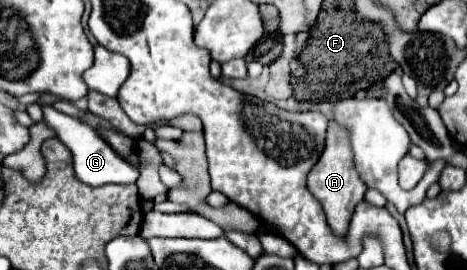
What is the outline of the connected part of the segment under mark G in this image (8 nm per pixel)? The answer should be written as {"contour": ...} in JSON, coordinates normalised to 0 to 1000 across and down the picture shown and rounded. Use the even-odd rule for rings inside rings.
{"contour":[[[90,389],[90,411],[94,411],[94,456],[111,470],[120,485],[120,507],[154,559],[158,641],[176,678],[193,693],[210,693],[210,685],[218,693],[223,678],[287,678],[291,670],[296,626],[278,611],[270,589],[261,589],[193,463],[120,411],[111,389]]]}

